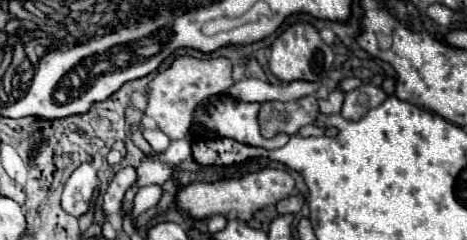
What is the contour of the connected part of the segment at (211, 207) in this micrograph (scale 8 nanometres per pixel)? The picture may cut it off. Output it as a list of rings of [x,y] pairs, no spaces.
[[[262,169],[250,175],[244,175],[242,179],[228,179],[218,183],[192,183],[178,191],[178,207],[188,211],[190,215],[198,215],[200,219],[216,215],[216,213],[228,213],[236,211],[240,221],[248,221],[252,213],[256,213],[262,207],[276,205],[280,199],[288,197],[294,189],[294,179],[290,173],[282,169]]]

